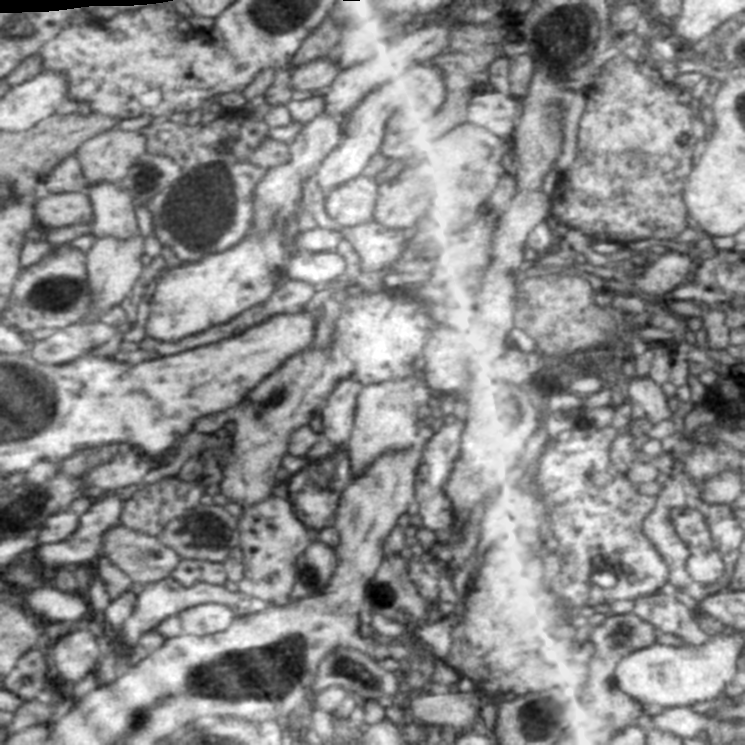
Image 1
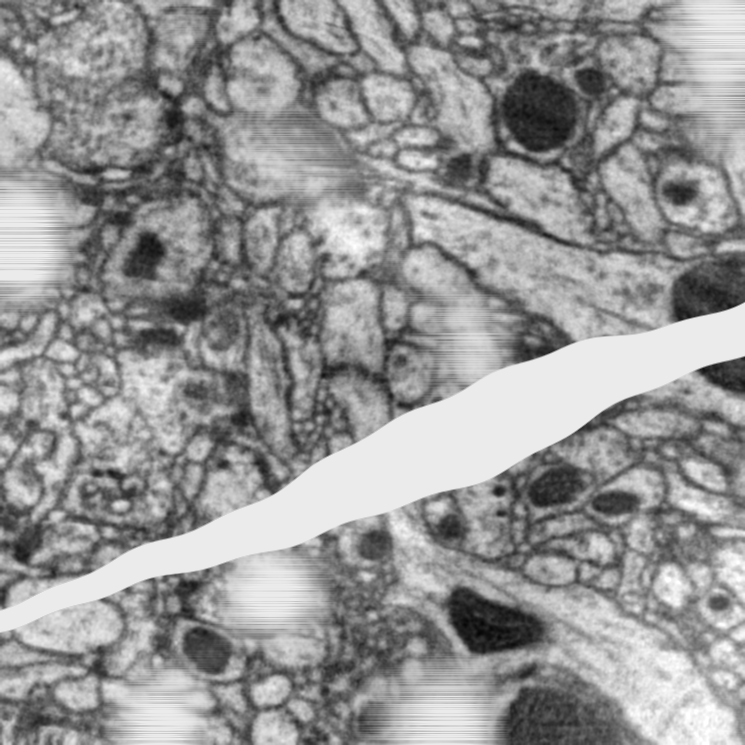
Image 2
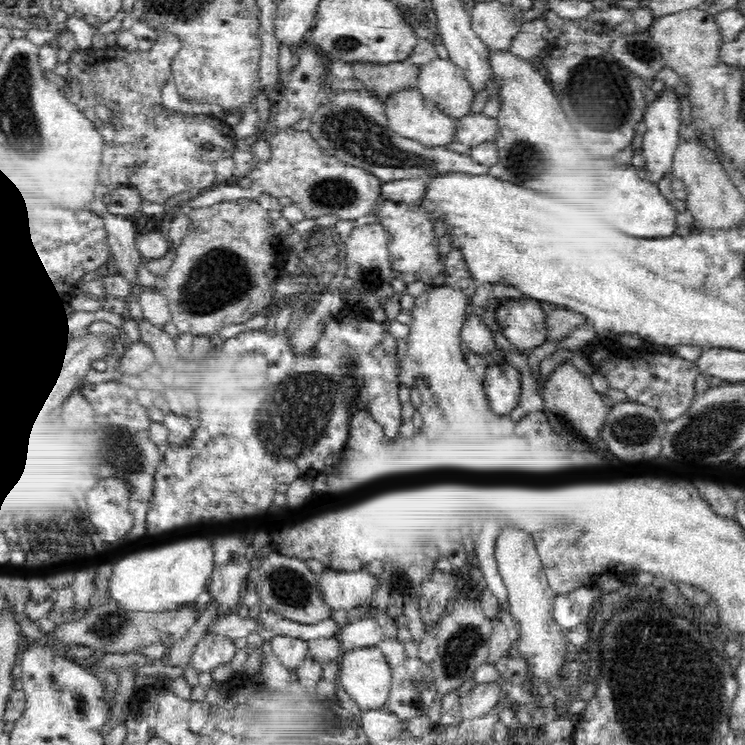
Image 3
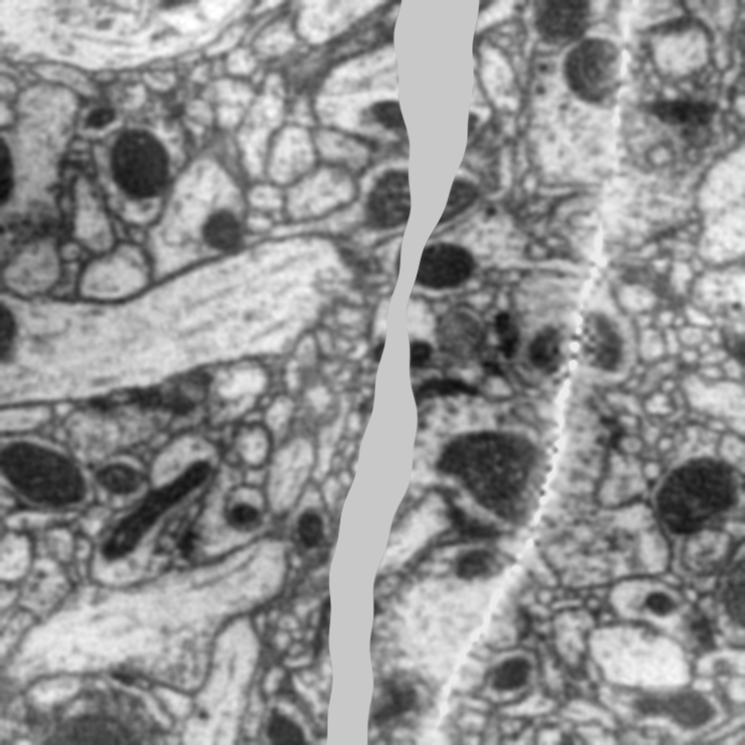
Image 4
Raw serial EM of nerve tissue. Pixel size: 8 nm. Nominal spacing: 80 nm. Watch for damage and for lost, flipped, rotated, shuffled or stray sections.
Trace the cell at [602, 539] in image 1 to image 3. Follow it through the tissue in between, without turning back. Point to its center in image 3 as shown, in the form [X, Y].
[211, 497]

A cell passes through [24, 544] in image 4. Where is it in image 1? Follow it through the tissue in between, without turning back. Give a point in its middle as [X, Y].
[76, 655]

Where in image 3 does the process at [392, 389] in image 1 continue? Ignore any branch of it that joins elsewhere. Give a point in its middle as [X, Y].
[433, 350]

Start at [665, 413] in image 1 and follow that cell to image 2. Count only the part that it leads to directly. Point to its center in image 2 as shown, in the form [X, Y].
[88, 306]

